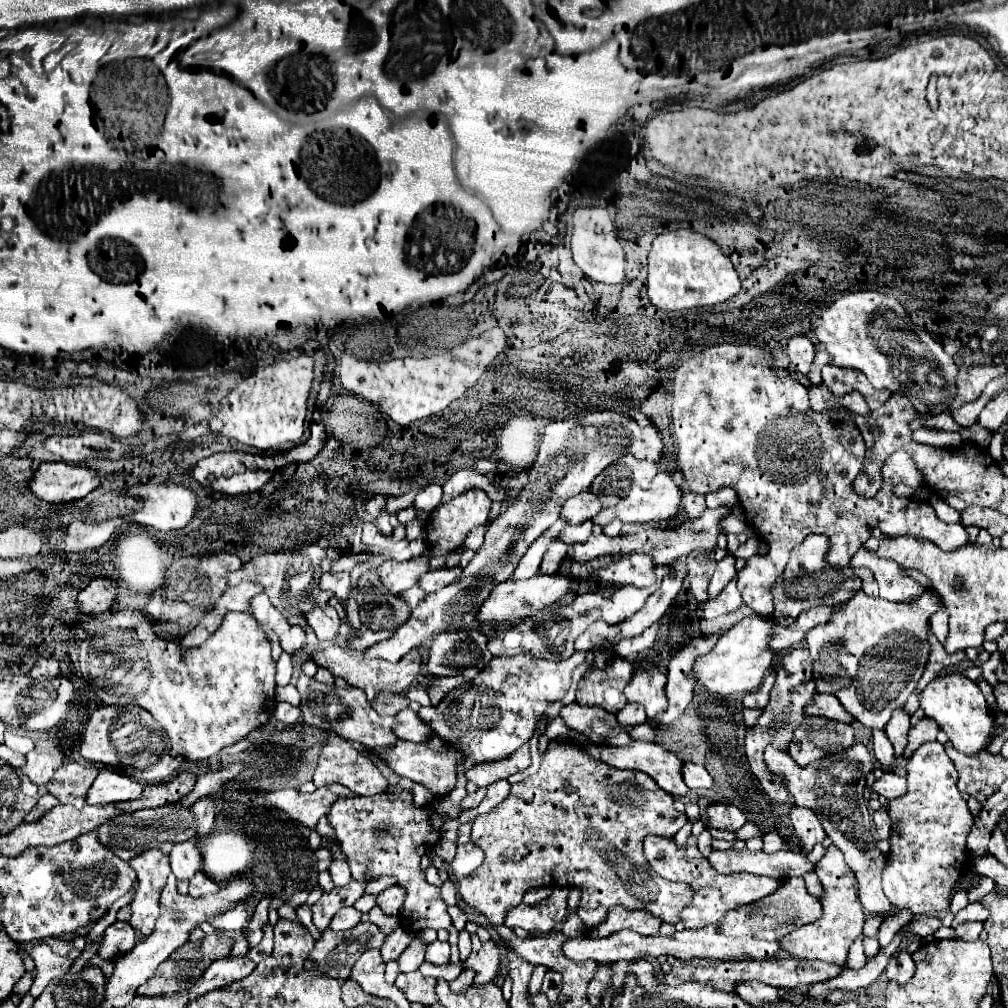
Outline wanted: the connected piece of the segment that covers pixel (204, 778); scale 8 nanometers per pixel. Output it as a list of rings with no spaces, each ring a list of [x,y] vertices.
[[[235,763],[225,769],[199,776],[193,790],[188,796],[184,796],[184,798],[180,800],[180,806],[182,806],[182,808],[190,808],[190,806],[194,804],[194,800],[198,800],[198,798],[205,794],[221,793],[223,785],[237,777],[245,768],[246,765],[243,763]]]

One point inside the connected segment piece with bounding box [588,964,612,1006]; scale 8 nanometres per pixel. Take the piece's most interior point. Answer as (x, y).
(601, 982)

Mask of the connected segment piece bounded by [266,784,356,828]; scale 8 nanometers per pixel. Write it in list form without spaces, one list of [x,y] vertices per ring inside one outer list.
[[[334,784],[334,786],[322,786],[312,794],[302,794],[298,790],[270,792],[266,796],[266,800],[274,808],[284,810],[288,816],[292,816],[292,820],[296,820],[308,828],[316,828],[318,820],[330,812],[332,804],[344,796],[352,798],[356,794],[344,786]]]

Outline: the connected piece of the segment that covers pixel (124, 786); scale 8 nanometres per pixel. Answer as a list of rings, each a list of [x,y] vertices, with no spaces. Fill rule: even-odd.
[[[102,768],[86,794],[86,804],[112,804],[120,800],[134,800],[142,794],[142,790],[142,782],[136,782],[122,772]]]

